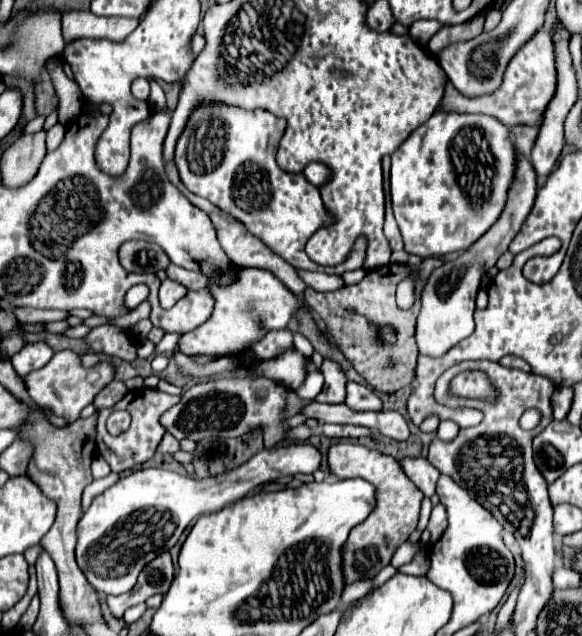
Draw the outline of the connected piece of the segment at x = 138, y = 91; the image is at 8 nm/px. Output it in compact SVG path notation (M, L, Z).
M137 78L133 82L133 94L137 98L141 98L141 100L147 100L149 98L149 82L147 82L147 78Z

